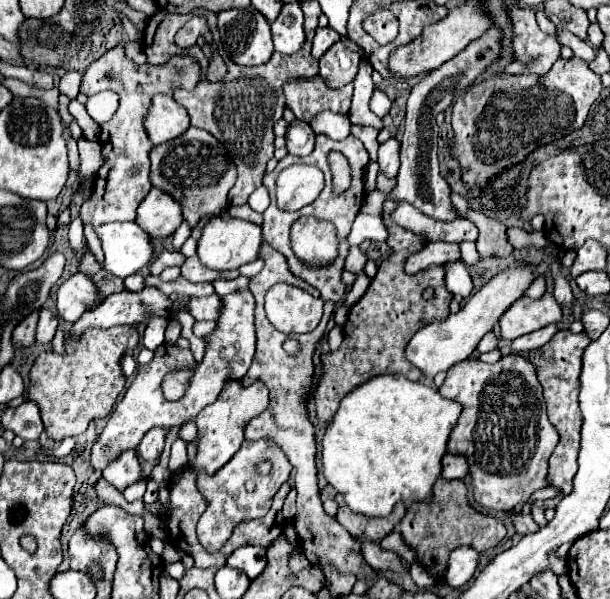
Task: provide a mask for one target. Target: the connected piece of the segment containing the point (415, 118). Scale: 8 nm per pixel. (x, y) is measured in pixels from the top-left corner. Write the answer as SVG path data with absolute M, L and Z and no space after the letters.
M490 27L480 39L472 41L460 55L438 67L436 71L424 75L418 85L414 85L410 99L408 99L408 111L406 111L406 131L402 135L402 165L396 177L396 187L390 191L390 197L396 201L406 201L414 207L418 207L422 213L438 219L448 221L454 219L452 203L448 199L450 187L440 175L438 169L438 125L434 119L440 111L444 111L452 103L452 95L460 95L468 89L468 85L474 83L482 71L494 61L498 61L500 51L500 31L496 27Z

